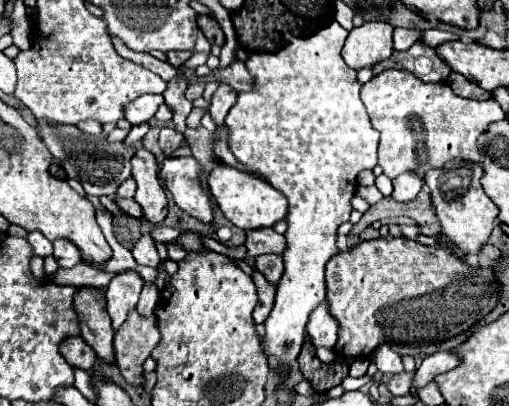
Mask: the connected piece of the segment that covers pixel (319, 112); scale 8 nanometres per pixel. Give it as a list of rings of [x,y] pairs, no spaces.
[[[333,21],[311,37],[299,37],[291,41],[277,53],[253,53],[245,65],[255,77],[255,89],[249,93],[239,93],[237,103],[231,107],[225,119],[229,127],[229,147],[237,161],[261,173],[289,201],[289,213],[285,219],[289,223],[285,233],[287,249],[283,253],[285,273],[277,285],[275,307],[265,321],[267,333],[263,337],[265,353],[275,357],[285,367],[289,367],[299,357],[301,345],[305,341],[305,325],[309,313],[319,305],[319,301],[323,301],[327,293],[325,265],[335,253],[339,253],[335,245],[337,229],[341,223],[349,221],[353,211],[351,197],[357,189],[357,173],[377,165],[379,133],[373,129],[359,99],[361,83],[355,77],[357,71],[347,67],[341,57],[347,35],[347,29]]]

